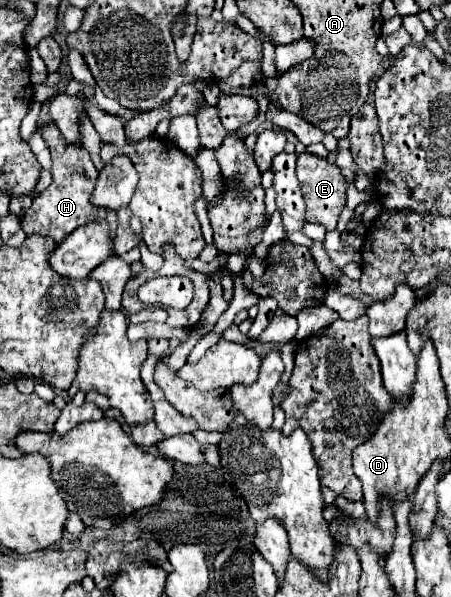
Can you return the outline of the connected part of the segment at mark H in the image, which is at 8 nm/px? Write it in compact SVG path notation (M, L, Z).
M51 124L51 126L39 126L49 150L51 150L51 158L53 158L53 184L41 192L41 198L33 200L33 206L29 208L29 212L25 214L25 218L21 220L21 228L27 236L31 234L39 234L45 238L51 238L55 242L61 242L65 236L69 236L75 228L79 228L81 224L91 222L93 218L103 218L105 210L97 210L89 198L95 190L95 182L99 172L95 170L89 152L81 146L81 144L67 144L65 138L61 136L61 132Z

